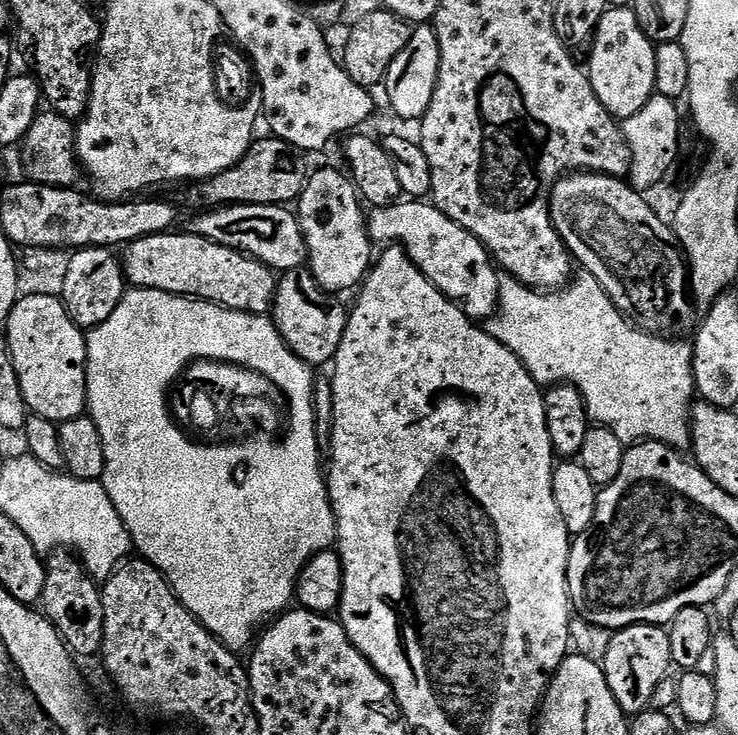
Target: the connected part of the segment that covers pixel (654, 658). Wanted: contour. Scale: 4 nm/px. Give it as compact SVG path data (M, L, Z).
M635 624L619 629L609 639L602 667L610 690L623 712L635 718L641 712L649 711L658 684L669 675L668 668L673 667L668 628L659 624Z

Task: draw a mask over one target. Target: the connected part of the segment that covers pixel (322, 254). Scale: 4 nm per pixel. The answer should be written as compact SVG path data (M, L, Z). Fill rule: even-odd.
M320 168L313 176L311 173L300 191L298 217L307 248L306 264L316 283L329 294L355 289L373 267L374 241L368 234L366 212L360 206L362 197L353 181L332 168Z

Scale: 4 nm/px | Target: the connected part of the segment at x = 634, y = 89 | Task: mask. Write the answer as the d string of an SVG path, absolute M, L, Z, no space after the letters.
M609 7L600 19L591 44L592 57L586 63L586 71L594 94L598 94L611 116L621 121L629 120L642 111L656 92L657 45L648 39L631 7Z

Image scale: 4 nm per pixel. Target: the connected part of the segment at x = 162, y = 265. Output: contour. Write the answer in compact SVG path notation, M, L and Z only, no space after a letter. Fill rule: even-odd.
M173 230L164 232L161 236L147 236L141 240L136 240L134 243L127 245L126 252L128 252L128 260L126 256L126 280L132 288L153 288L154 290L162 290L169 292L175 296L187 296L194 300L204 300L208 304L220 304L224 308L229 308L235 312L249 312L255 316L263 316L271 313L274 308L274 301L276 299L276 285L278 283L278 276L275 271L268 267L268 265L260 263L253 256L244 255L238 249L227 249L226 246L219 245L216 242L208 241L206 237L193 234L191 231L180 232L181 230Z

